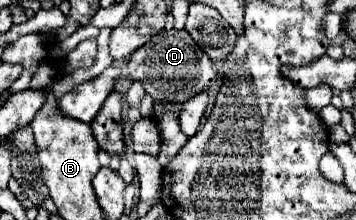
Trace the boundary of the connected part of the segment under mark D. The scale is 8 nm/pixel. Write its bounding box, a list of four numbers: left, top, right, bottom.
[127,28,219,102]

